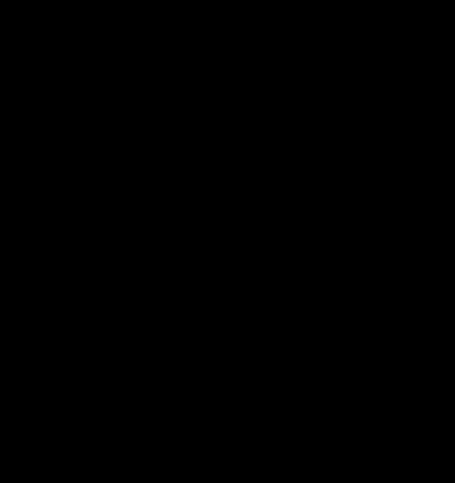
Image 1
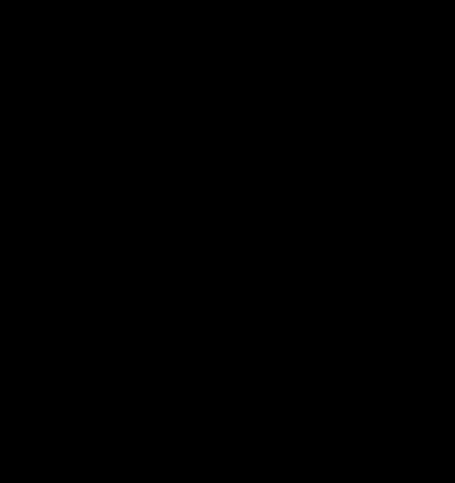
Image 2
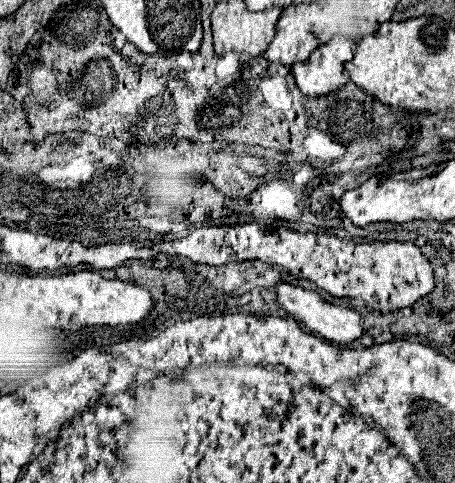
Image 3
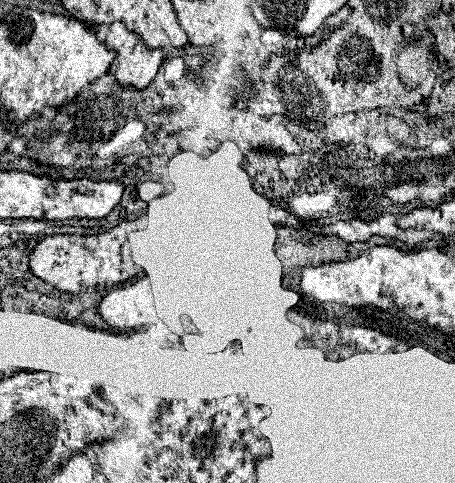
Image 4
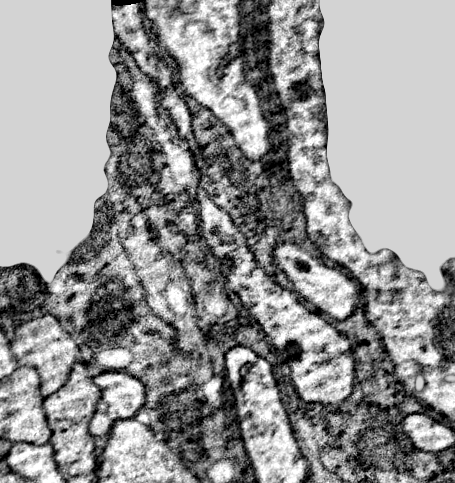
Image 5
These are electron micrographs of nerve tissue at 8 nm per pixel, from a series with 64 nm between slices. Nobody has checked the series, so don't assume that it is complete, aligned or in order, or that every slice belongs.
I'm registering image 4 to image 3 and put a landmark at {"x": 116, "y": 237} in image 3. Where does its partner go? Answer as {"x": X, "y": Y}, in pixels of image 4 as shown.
{"x": 342, "y": 212}

